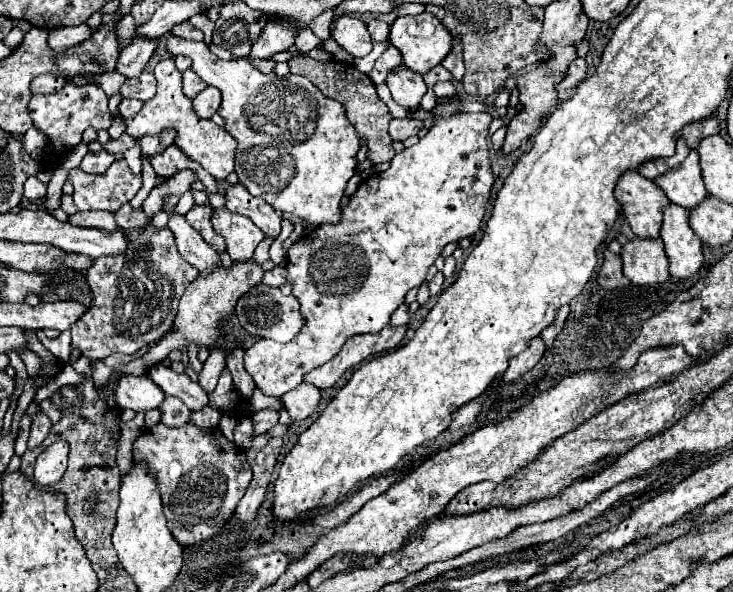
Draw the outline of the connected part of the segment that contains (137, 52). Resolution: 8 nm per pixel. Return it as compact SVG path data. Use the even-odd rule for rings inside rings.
M147 36L133 38L131 46L121 50L119 64L117 64L115 70L129 76L129 78L139 76L143 72L145 64L149 62L149 58L153 56L157 44L159 44L159 38L147 38Z

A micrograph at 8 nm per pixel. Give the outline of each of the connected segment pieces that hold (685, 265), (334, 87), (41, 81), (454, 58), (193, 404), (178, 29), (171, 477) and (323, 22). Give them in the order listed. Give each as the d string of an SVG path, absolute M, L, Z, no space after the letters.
M671 204L665 208L661 240L665 244L665 252L669 256L669 272L675 280L691 278L703 266L703 248L699 238L689 228L689 212Z
M293 56L289 60L289 68L291 68L291 74L299 74L299 76L305 76L307 80L311 80L325 96L341 102L345 106L345 112L347 112L347 118L349 122L353 124L353 128L357 130L359 138L363 144L369 146L368 158L373 162L373 167L361 172L363 179L368 178L371 174L375 173L375 166L389 162L395 156L396 152L391 146L391 136L387 132L389 128L389 120L391 120L391 114L389 114L389 108L381 102L381 98L377 96L377 90L375 90L375 84L371 82L371 78L363 72L359 72L353 64L345 64L345 62L339 62L339 60L329 60L329 62L317 62L309 56Z
M37 76L31 80L31 94L53 94L53 92L59 92L63 86L65 86L65 78L63 76Z
M453 38L453 50L447 56L447 60L443 60L443 66L453 74L455 80L461 80L463 76L463 56L461 56L461 40Z
M163 364L151 368L151 372L147 372L147 376L167 394L167 396L175 396L181 402L185 402L185 406L191 412L197 412L201 408L207 406L207 394L205 390L193 382L187 374L175 374L171 368L165 368Z
M183 22L183 24L177 24L173 30L171 30L177 38L183 38L183 40L203 40L203 32L193 28L189 22Z
M161 422L155 428L147 428L133 442L133 462L145 462L155 480L159 480L163 510L169 516L169 530L181 546L191 546L211 538L233 516L239 500L243 498L251 482L251 466L247 464L245 454L239 454L235 444L227 442L219 428L203 430L195 428L191 422L183 428L169 428Z
M333 8L328 9L316 18L314 18L309 24L309 28L316 34L322 41L327 40L330 35L329 25L333 17Z

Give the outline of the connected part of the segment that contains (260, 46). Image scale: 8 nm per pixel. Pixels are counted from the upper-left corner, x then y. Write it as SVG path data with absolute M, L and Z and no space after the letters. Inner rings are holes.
M265 24L259 40L251 46L251 60L267 60L273 58L277 52L289 50L293 46L297 32L291 28L283 28L283 24Z

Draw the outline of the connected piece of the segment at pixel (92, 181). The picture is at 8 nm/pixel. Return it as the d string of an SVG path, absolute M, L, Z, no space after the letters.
M115 160L103 174L87 174L81 168L73 168L67 180L75 188L73 200L79 210L117 212L141 188L141 178L131 174L125 160Z

